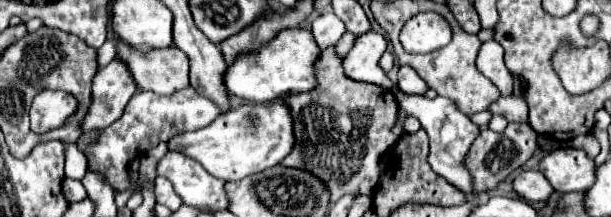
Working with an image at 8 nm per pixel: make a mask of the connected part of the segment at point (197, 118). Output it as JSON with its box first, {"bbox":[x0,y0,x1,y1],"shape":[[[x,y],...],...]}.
{"bbox":[86,87,220,193],"shape":[[[192,87],[180,93],[172,93],[172,97],[162,97],[152,91],[136,91],[124,109],[124,115],[118,121],[114,121],[108,129],[104,129],[98,135],[98,139],[86,149],[88,169],[100,173],[118,193],[136,191],[128,171],[128,165],[134,159],[154,149],[160,141],[168,141],[180,131],[196,131],[210,125],[218,115],[220,109],[216,109],[216,103],[196,93],[196,89]]]}

